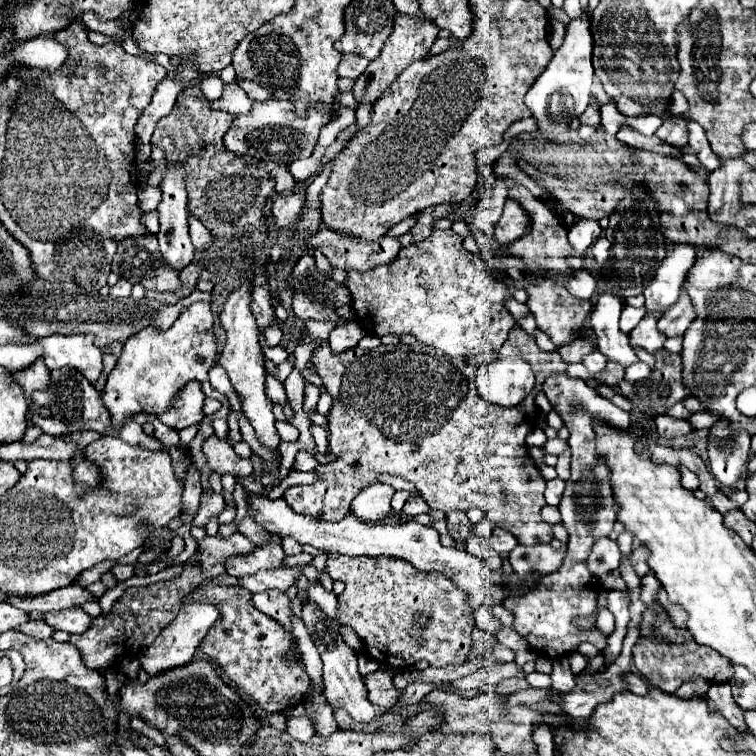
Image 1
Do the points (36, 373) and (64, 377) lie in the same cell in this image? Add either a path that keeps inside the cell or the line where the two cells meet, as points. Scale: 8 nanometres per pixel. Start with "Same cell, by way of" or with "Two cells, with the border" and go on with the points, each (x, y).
Two cells, with the border (50, 371), (51, 383), (49, 384), (48, 391), (35, 392), (33, 398), (40, 407), (50, 405), (52, 408), (51, 420)

